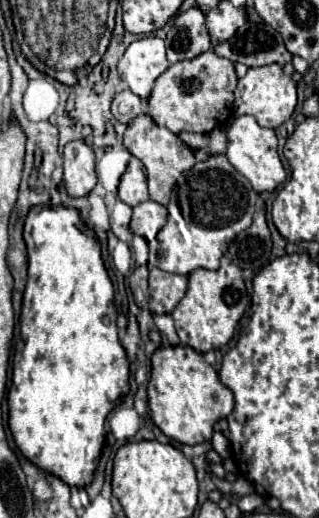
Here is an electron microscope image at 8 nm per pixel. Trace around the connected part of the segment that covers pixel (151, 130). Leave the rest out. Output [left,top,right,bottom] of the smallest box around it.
[123,114,195,206]

